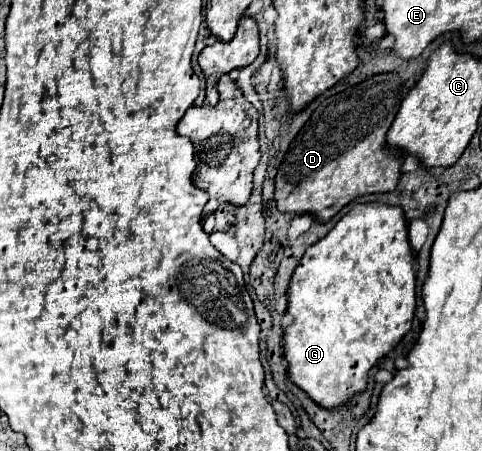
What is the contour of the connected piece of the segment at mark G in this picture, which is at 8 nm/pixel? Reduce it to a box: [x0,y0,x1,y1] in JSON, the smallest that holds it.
[283,203,415,409]

